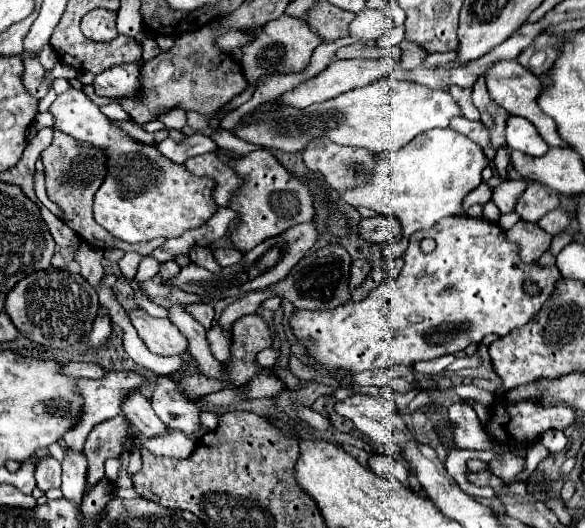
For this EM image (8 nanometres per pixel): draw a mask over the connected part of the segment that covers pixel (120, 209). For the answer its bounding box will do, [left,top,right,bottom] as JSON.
[50,90,218,242]

